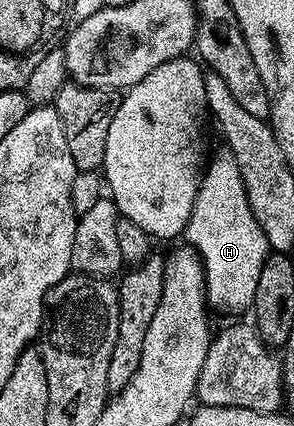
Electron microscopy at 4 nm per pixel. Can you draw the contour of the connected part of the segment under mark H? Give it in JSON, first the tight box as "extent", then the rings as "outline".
{"extent":[185,147,268,313],"outline":[[[222,147],[214,158],[209,158],[202,174],[202,182],[186,224],[185,240],[198,252],[202,261],[202,271],[206,276],[206,300],[211,310],[219,309],[222,313],[242,313],[253,306],[256,299],[256,283],[260,283],[260,271],[268,256],[268,246],[264,239],[264,231],[260,231],[260,223],[252,215],[248,203],[246,188],[240,179],[236,167],[236,159],[230,150]]]}

